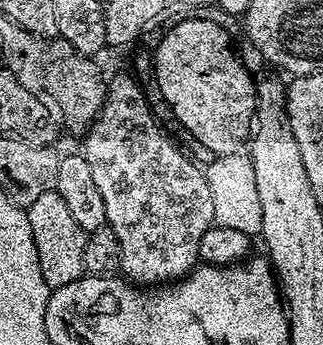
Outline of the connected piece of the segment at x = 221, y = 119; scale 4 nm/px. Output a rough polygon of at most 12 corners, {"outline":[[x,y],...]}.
{"outline":[[186,16],[152,50],[173,118],[243,153],[256,82],[230,38]]}

